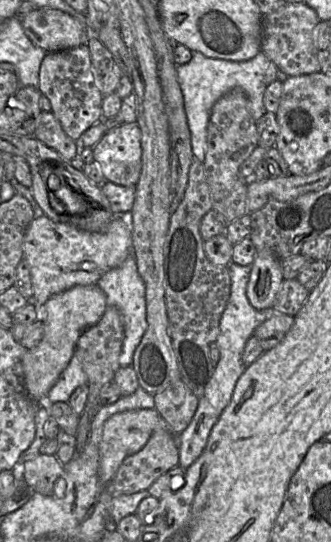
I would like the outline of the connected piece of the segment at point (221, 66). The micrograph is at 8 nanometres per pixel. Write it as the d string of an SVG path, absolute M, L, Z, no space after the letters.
M192 51L188 63L177 65L177 78L183 94L184 109L190 130L193 159L204 161L207 148L207 126L213 105L224 94L235 87L241 87L251 104L251 114L257 121L267 112L263 104L263 96L267 87L264 76L271 60L261 51L247 61L230 61L207 57L198 51Z

